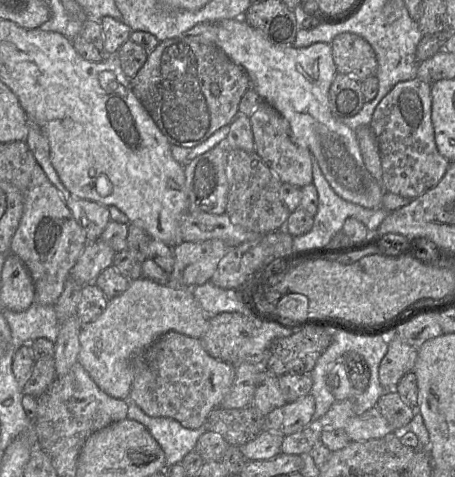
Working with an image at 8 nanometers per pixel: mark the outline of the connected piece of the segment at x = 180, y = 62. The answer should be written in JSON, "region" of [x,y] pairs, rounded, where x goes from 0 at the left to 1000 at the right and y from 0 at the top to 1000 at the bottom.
{"region":[[[387,78],[349,88],[325,113],[299,159],[286,166],[286,180],[376,304],[424,310],[453,296],[486,266],[508,258],[523,237],[532,201],[549,182],[549,168],[541,147],[510,128],[477,94],[415,78]]]}

